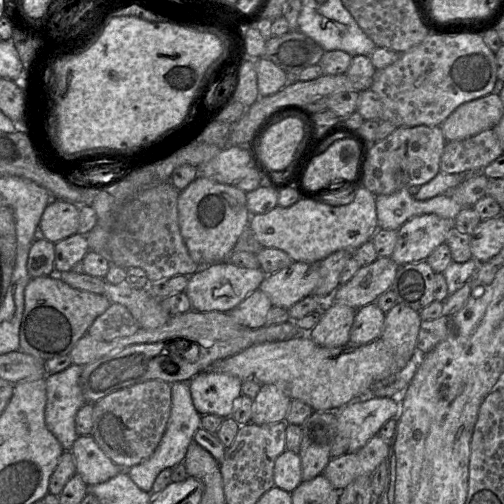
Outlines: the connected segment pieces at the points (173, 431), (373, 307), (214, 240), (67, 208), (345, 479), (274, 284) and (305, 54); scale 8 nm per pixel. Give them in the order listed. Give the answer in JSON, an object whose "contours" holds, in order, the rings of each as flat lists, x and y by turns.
{"contours":[[[175,382,171,384,172,406,170,417,163,437,154,453,142,463,127,470,131,480,143,491,150,492,158,474,166,469,183,463,188,447,194,441,194,435,201,428,202,415,195,409,190,393,189,382]],[[376,303,357,309,350,330,350,343,364,345,381,338,385,315]],[[201,175,179,193,178,222,181,236,188,249,189,255,200,267,227,261,234,246,249,224,252,216,247,208,246,193,235,185,226,185,215,182]],[[52,200,42,214,39,235,57,243,76,234,79,227,79,209,74,203]],[[378,434,356,452,332,458,323,474,332,486,341,491,361,476,371,475,380,463,388,458,389,441]],[[293,262,280,271,266,275,259,290,268,296,272,306,289,309,314,294,319,279,319,263]],[[289,30,281,36,266,40,262,58,272,61,284,72,301,72,317,64,324,49,312,38,299,30]]]}

